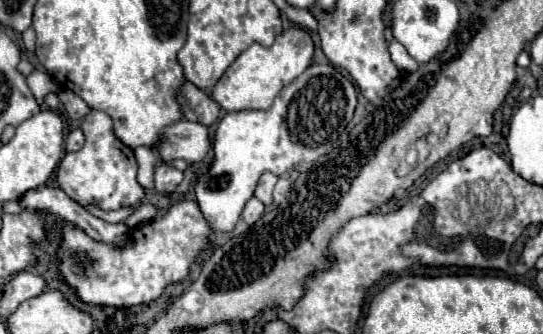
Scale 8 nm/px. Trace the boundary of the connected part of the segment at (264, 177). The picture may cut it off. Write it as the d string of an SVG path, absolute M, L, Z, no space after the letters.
M263 172L263 174L261 174L261 178L257 180L257 190L255 190L255 196L257 196L257 198L265 204L265 206L269 206L269 204L273 202L271 192L273 192L275 182L277 182L277 176L275 176L275 174L271 174L271 172Z

